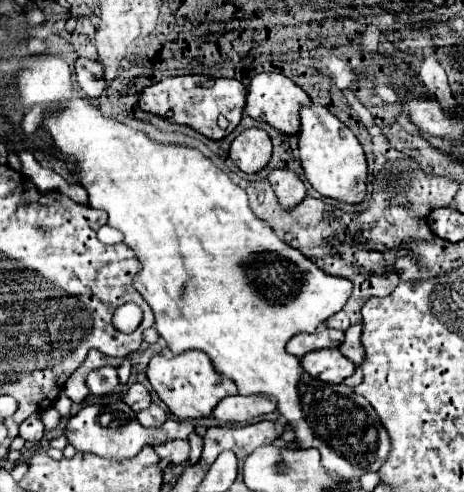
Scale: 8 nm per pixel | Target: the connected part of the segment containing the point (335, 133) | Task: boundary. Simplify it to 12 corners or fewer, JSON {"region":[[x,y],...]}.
{"region":[[325,107],[301,111],[301,165],[323,197],[357,205],[367,161]]}

